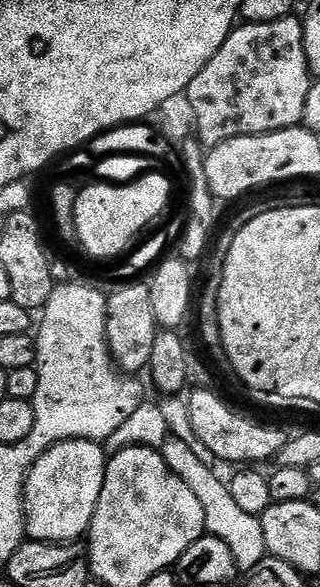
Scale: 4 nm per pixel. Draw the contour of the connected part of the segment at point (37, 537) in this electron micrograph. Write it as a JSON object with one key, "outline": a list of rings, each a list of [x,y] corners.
{"outline":[[[61,441],[26,474],[26,536],[32,541],[74,543],[85,538],[104,487],[108,454],[97,441]]]}

